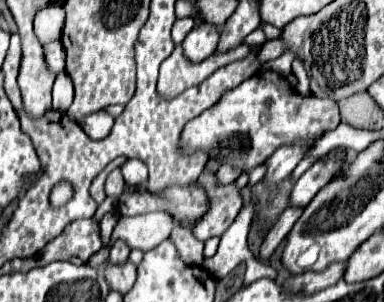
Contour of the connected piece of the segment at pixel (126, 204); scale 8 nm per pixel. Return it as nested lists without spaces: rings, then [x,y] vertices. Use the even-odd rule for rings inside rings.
[[[193,182],[189,188],[167,186],[161,192],[131,190],[119,196],[121,216],[139,216],[147,212],[169,212],[171,218],[183,228],[195,226],[209,210],[209,198],[205,190]]]

